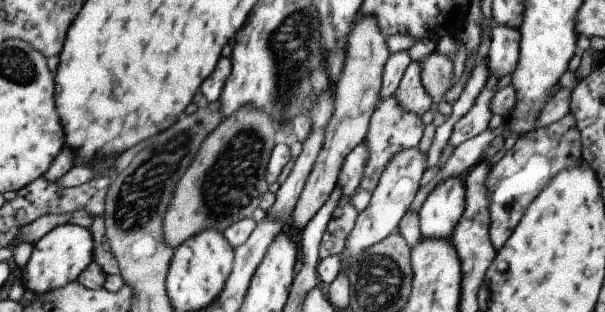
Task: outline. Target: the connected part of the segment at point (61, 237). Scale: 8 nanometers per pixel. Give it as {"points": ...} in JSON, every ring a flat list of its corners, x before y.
{"points":[[69,223,56,226,32,245,25,266,18,269,20,284,25,291,42,295,75,281,77,275,92,261,92,248,91,235,87,229]]}

